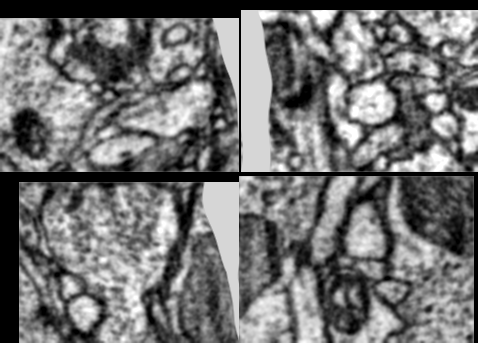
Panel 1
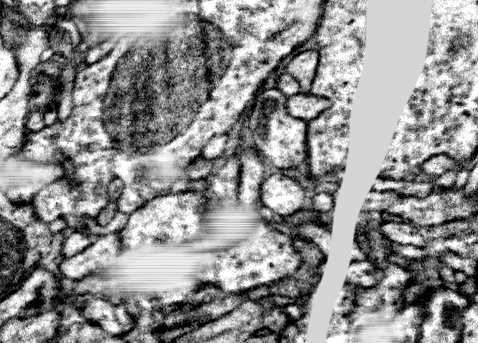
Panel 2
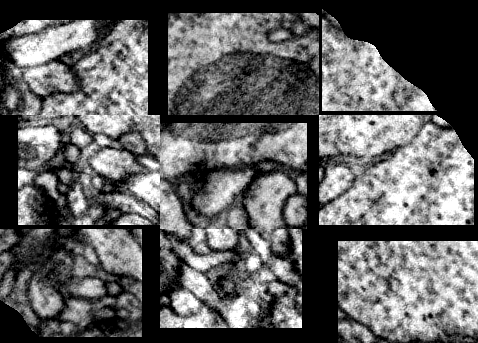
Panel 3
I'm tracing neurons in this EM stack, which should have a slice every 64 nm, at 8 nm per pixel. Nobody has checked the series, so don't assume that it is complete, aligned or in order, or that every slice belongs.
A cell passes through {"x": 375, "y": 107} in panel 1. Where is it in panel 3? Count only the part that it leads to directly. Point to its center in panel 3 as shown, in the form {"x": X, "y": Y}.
{"x": 119, "y": 255}

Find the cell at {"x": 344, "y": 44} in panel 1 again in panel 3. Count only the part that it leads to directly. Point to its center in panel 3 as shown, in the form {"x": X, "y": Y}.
{"x": 221, "y": 234}

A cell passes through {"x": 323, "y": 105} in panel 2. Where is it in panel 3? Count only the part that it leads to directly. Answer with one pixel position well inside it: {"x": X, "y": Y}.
{"x": 295, "y": 213}

